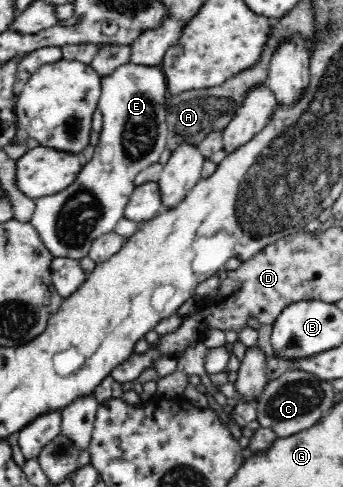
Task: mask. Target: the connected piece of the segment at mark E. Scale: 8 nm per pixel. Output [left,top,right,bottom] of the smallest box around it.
[30,64,169,261]

